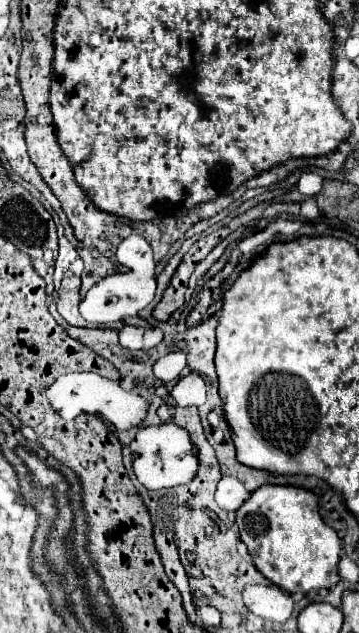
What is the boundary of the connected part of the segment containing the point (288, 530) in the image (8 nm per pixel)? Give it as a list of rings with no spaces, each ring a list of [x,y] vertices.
[[[261,485],[251,493],[251,497],[235,511],[235,523],[239,527],[241,541],[247,545],[249,555],[253,557],[253,565],[277,587],[289,593],[307,593],[329,589],[337,585],[337,563],[341,555],[341,541],[337,531],[323,523],[319,515],[319,501],[311,491],[291,485]]]

